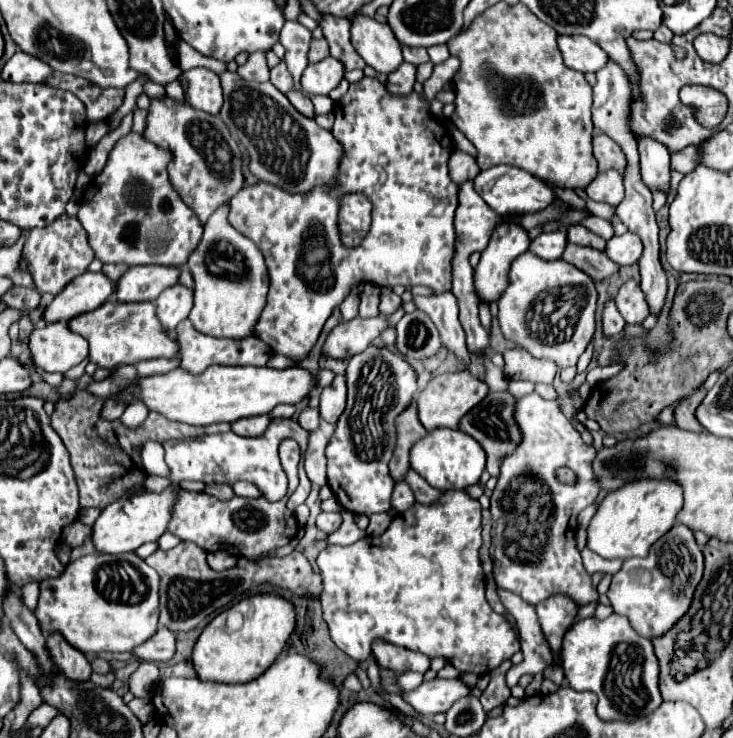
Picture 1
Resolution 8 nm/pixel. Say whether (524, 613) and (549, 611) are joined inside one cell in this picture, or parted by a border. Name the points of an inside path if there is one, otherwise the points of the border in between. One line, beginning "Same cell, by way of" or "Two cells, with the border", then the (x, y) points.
Two cells, with the border (535, 605), (544, 636), (546, 637), (546, 640), (548, 641), (548, 644), (550, 645), (550, 648), (552, 649), (553, 653)

